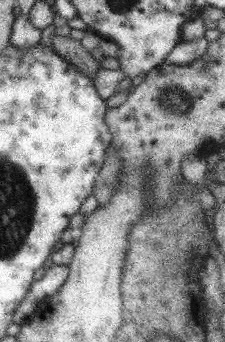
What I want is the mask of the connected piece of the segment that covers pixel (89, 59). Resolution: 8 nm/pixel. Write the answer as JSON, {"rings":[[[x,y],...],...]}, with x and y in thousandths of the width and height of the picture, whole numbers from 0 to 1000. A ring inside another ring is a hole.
{"rings":[[[236,96],[227,137],[271,170],[329,190],[360,213],[413,231],[444,205],[431,184],[436,167],[413,167],[360,129],[356,120],[316,108],[271,108]]]}

